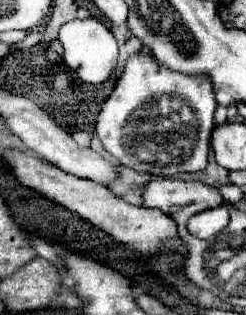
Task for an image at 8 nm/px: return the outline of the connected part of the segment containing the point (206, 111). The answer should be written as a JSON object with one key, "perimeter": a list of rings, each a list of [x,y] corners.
{"perimeter":[[[140,52],[126,62],[120,82],[102,104],[94,132],[104,150],[124,166],[144,166],[154,176],[196,172],[208,160],[216,106],[208,78],[176,74]]]}

